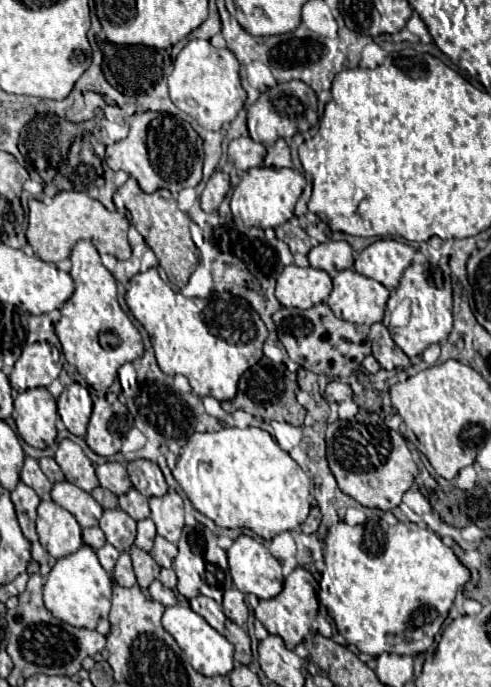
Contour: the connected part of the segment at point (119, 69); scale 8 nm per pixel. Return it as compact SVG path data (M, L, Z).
M103 44L103 76L115 90L127 96L137 96L141 90L149 94L163 78L161 66L163 58L153 48Z

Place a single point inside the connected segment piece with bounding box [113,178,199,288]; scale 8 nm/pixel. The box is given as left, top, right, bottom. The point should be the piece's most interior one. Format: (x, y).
(165, 228)

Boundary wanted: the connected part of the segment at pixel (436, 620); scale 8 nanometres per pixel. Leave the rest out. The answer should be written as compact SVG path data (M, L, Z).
M369 518L363 526L337 522L333 528L329 528L324 543L325 572L331 578L331 586L329 594L319 594L319 600L325 604L335 620L339 634L349 644L371 656L379 656L383 652L415 656L433 646L435 636L439 634L441 624L445 622L455 600L455 594L469 580L469 570L457 560L453 550L441 542L436 532L423 524L387 524L383 518Z

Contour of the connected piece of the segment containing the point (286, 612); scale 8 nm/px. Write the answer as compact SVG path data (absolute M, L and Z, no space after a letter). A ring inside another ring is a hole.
M299 566L285 578L283 590L279 596L269 598L269 600L259 600L259 606L255 608L255 618L267 628L269 634L281 636L289 650L293 650L307 636L307 632L311 630L311 624L317 616L319 602L317 602L317 594L313 587L317 592L320 590L319 583L312 574Z

